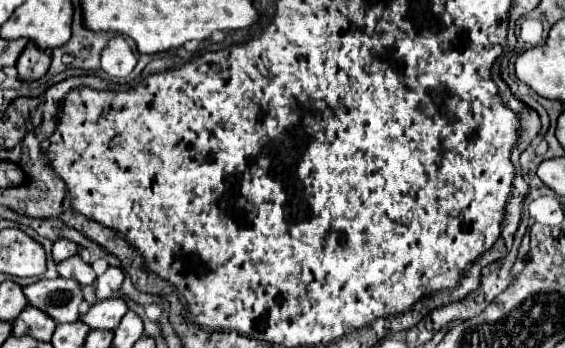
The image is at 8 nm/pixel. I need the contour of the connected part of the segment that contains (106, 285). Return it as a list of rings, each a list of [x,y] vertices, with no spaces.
[[[110,266],[102,276],[98,276],[96,280],[96,296],[98,300],[106,300],[106,298],[112,298],[114,290],[118,290],[124,282],[124,272],[122,268],[116,268],[116,266]]]

